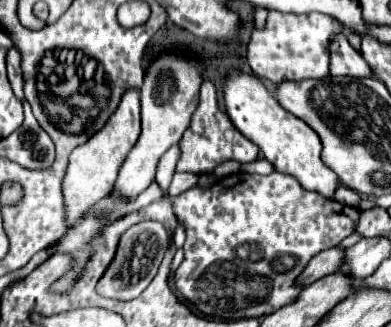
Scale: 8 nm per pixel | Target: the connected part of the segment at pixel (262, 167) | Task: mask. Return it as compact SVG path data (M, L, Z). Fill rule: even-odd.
M260 158L260 160L254 160L254 162L250 162L250 164L242 164L242 170L244 172L254 172L254 174L268 174L268 172L272 172L274 168L272 168L272 164L268 162L268 160L264 160L264 158Z

